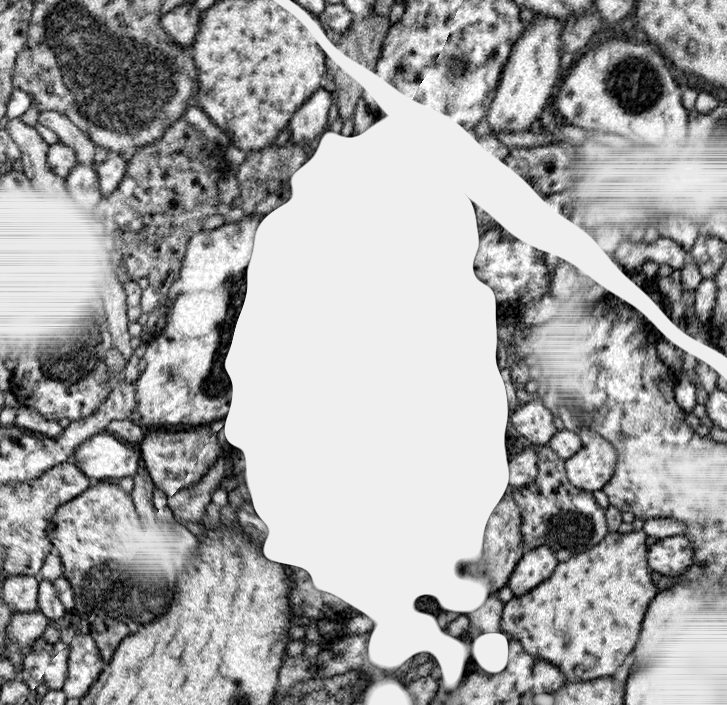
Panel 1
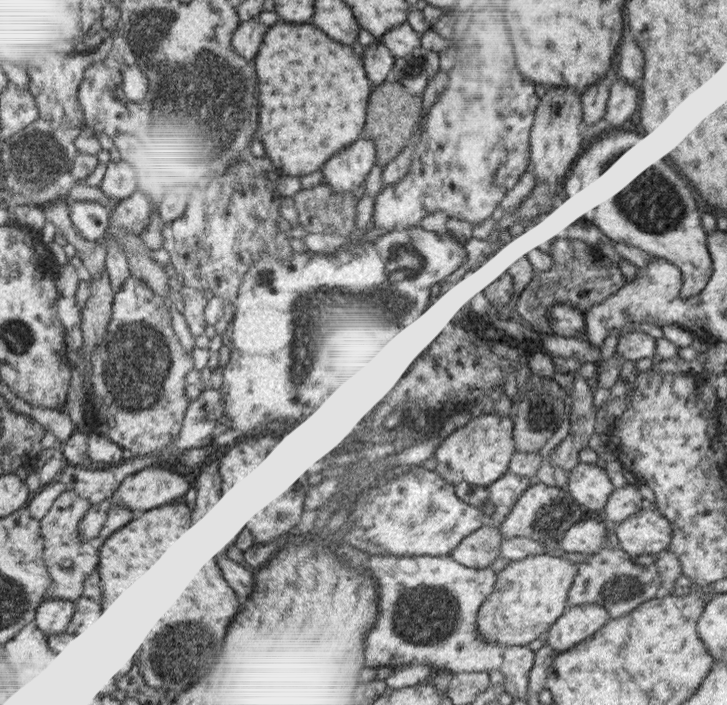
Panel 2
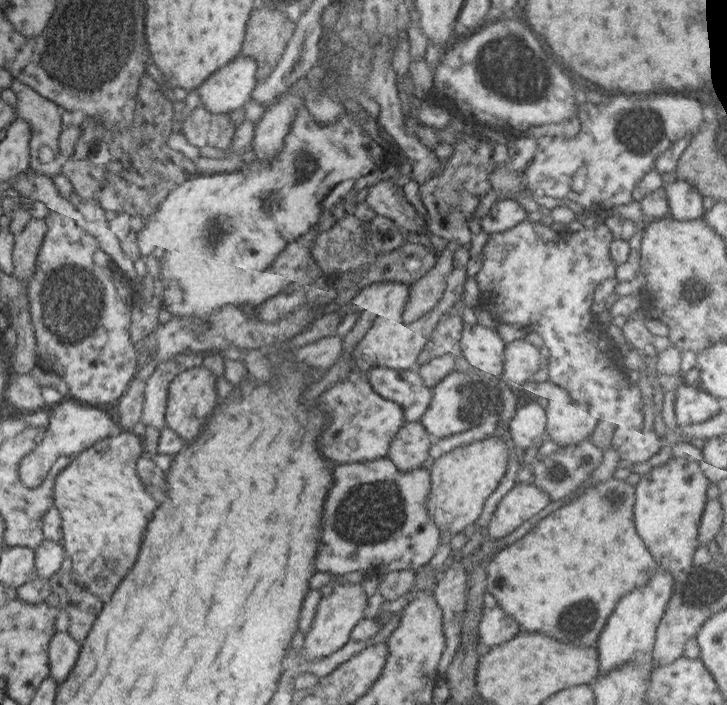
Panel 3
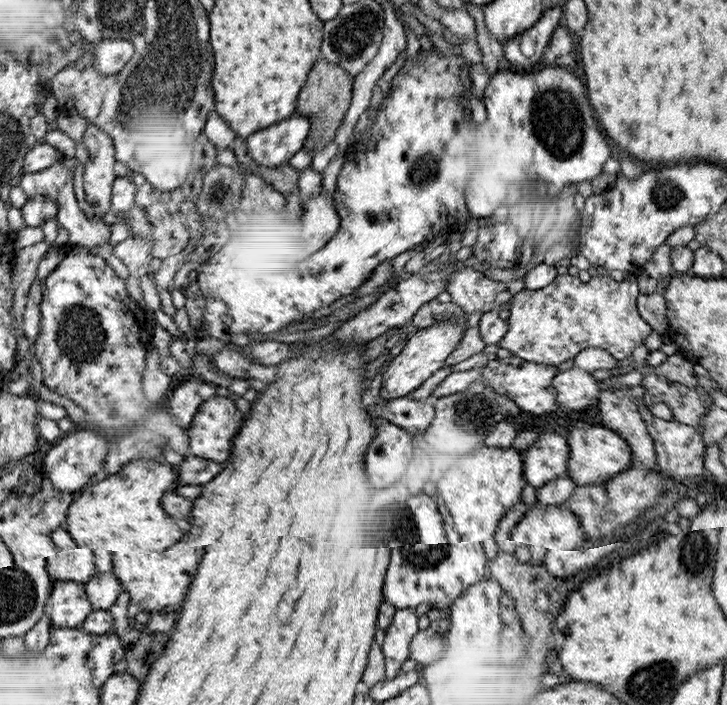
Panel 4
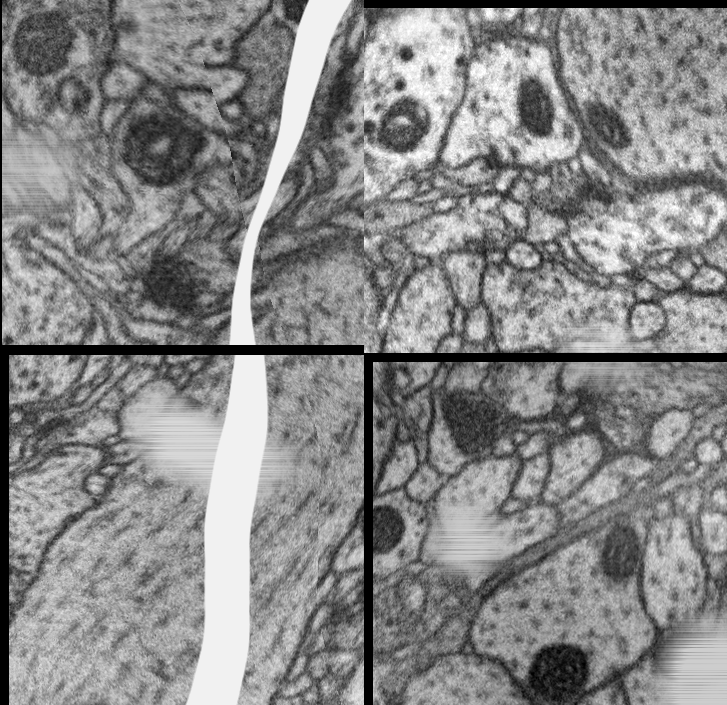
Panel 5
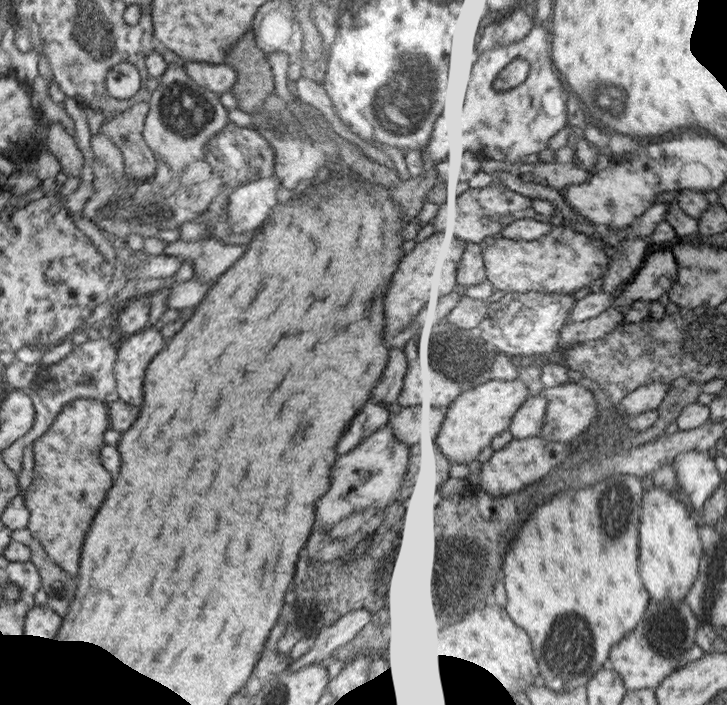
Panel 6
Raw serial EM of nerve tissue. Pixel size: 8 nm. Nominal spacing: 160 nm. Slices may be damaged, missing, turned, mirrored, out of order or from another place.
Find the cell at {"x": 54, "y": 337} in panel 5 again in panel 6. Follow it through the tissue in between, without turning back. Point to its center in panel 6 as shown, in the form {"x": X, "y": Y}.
{"x": 38, "y": 284}

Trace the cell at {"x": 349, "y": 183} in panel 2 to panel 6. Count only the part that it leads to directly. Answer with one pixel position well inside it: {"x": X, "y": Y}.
{"x": 217, "y": 79}

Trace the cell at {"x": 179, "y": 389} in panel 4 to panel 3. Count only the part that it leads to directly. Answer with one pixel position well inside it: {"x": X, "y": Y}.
{"x": 156, "y": 391}

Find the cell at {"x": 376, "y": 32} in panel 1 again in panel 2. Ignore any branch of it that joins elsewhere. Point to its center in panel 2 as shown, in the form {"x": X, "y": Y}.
{"x": 394, "y": 113}

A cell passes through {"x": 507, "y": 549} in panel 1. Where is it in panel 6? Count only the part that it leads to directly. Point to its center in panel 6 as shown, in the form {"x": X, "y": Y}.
{"x": 478, "y": 416}

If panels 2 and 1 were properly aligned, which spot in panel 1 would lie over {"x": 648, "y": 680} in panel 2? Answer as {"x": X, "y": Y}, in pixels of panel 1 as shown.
{"x": 597, "y": 620}

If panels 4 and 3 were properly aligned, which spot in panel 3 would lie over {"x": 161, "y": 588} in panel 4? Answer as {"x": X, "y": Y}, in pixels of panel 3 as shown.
{"x": 95, "y": 555}

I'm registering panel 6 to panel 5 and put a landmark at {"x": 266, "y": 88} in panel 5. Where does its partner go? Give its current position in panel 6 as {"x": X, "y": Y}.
{"x": 273, "y": 86}

